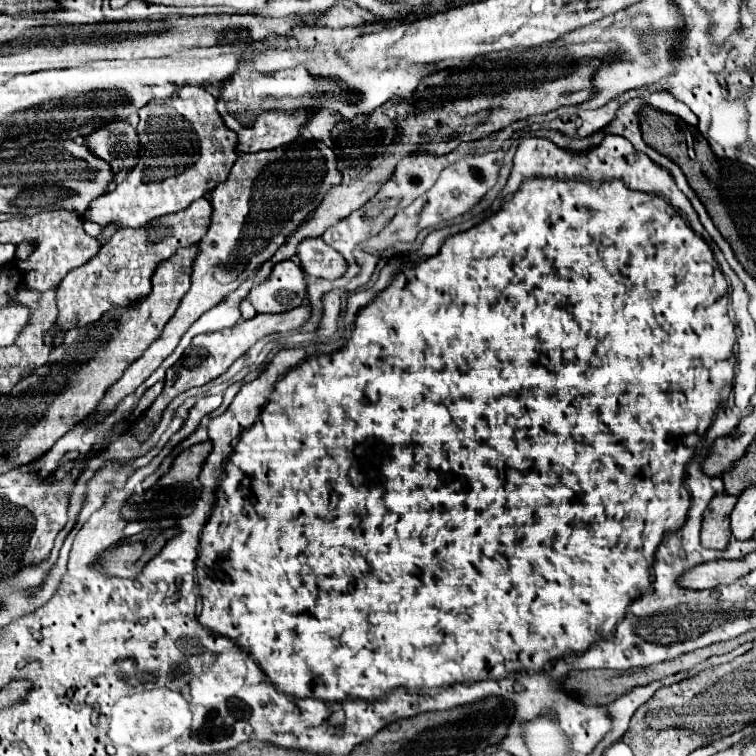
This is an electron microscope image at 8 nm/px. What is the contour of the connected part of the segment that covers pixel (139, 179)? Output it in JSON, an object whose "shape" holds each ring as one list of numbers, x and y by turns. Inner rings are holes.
{"shape":[[197,85,181,87,177,99,169,97,149,101,149,105,139,111,143,121,137,127,141,139,137,167,127,173,115,191,89,203,85,213,87,219,99,223,101,227,109,225,111,221,117,221,119,227,143,227,155,217,189,207,193,201,201,199,205,193,223,183,237,161,237,135,219,119,215,105,215,97],[147,117,165,121,153,121]]}

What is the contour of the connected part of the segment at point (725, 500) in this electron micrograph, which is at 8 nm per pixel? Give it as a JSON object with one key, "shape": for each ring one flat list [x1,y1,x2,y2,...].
{"shape":[[715,493,711,499,709,507,705,509,703,515,703,529,701,529,701,543,709,549,725,549,729,539,731,539,731,529,729,529,729,513,733,511,737,503,735,495]]}

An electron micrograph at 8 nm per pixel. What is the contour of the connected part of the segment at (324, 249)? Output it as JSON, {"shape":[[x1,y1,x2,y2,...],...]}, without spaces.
{"shape":[[321,237,307,239,297,247,297,257,301,259,301,267,307,275,321,277,321,279,339,279,347,271,345,257,329,247]]}

